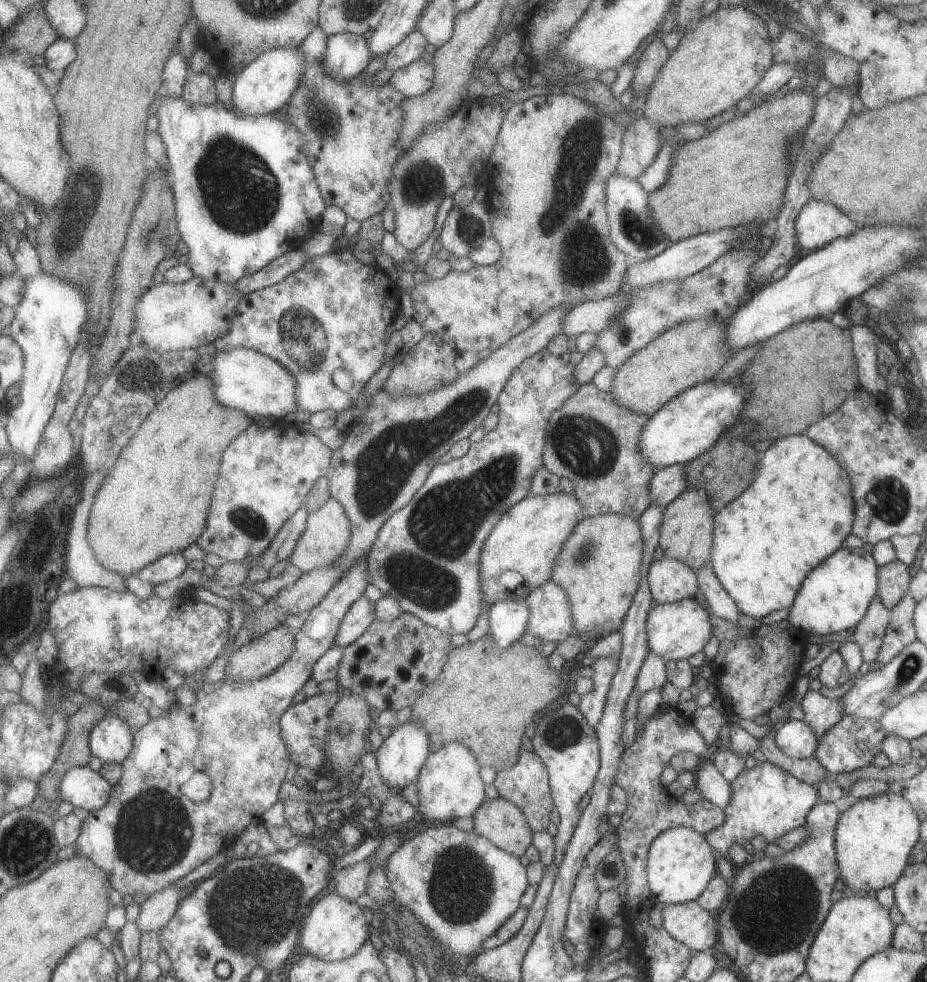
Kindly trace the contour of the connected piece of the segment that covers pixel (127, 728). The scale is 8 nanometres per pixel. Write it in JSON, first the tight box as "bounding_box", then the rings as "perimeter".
{"bounding_box":[92,712,135,763],"perimeter":[[[110,712],[92,732],[93,755],[102,762],[124,763],[135,750],[135,732],[132,726],[116,713]]]}

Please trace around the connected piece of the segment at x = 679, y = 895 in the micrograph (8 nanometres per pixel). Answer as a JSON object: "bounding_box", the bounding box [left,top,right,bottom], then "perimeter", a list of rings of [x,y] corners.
{"bounding_box":[647,826,718,905],"perimeter":[[[678,826],[662,832],[652,842],[647,861],[647,880],[651,892],[664,905],[696,901],[718,874],[717,855],[704,835],[694,828]]]}

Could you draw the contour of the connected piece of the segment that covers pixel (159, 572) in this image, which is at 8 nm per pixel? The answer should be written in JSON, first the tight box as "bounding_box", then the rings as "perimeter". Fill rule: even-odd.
{"bounding_box":[136,553,190,585],"perimeter":[[[173,553],[144,568],[136,576],[139,576],[144,581],[147,580],[158,585],[184,576],[188,566],[190,566],[190,562],[188,562],[188,558],[184,554]]]}

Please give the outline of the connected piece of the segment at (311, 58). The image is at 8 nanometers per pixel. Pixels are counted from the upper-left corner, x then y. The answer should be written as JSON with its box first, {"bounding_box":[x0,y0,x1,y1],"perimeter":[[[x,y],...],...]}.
{"bounding_box":[289,26,407,222],"perimeter":[[[320,26],[301,46],[307,55],[307,66],[302,85],[298,88],[289,107],[289,120],[306,138],[306,152],[310,156],[324,198],[329,206],[342,208],[351,218],[362,222],[382,214],[391,207],[390,169],[396,156],[400,136],[404,134],[407,116],[403,110],[406,97],[399,89],[391,86],[391,82],[378,88],[374,78],[362,74],[350,83],[338,81],[327,72],[325,60],[330,46],[331,36]]]}

